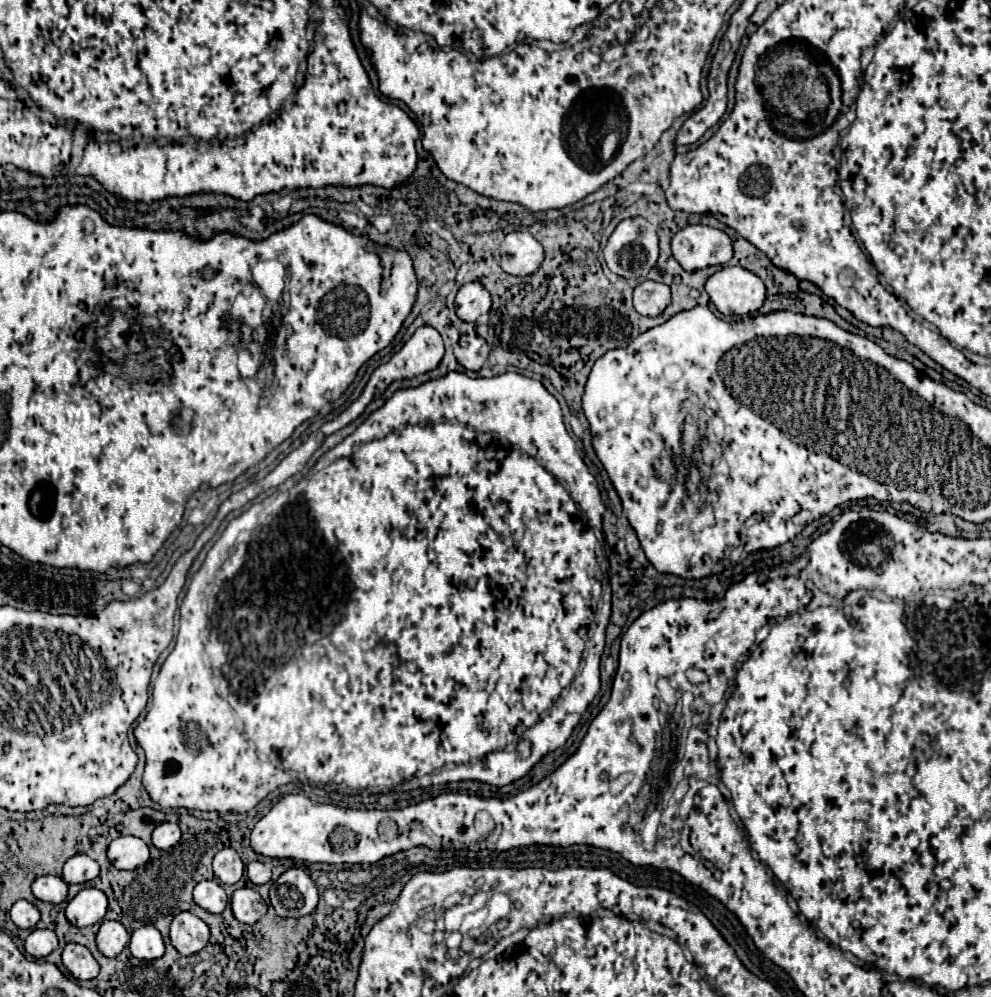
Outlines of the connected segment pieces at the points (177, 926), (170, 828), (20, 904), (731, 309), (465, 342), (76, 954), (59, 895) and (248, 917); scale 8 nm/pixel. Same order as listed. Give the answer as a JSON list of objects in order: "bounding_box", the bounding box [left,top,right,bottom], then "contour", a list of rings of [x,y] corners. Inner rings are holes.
[{"bounding_box":[171,912,209,956],"contour":[[[181,912],[171,922],[171,944],[185,956],[197,954],[209,942],[209,926],[191,912]]]},{"bounding_box":[153,822,181,850],"contour":[[[163,822],[153,830],[153,844],[159,850],[169,850],[181,840],[181,828],[175,822]]]},{"bounding_box":[11,900,41,930],"contour":[[[17,900],[11,908],[11,920],[19,928],[29,928],[31,930],[41,920],[41,912],[29,900]]]},{"bounding_box":[705,266,765,316],"contour":[[[729,266],[713,274],[705,284],[711,302],[725,316],[753,314],[765,304],[765,282],[741,266]]]},{"bounding_box":[455,328,489,372],"contour":[[[473,328],[467,334],[461,334],[459,344],[455,348],[455,358],[459,360],[459,364],[463,364],[471,372],[477,372],[485,364],[487,356],[489,356],[489,346],[481,336],[475,334]]]},{"bounding_box":[63,944,99,980],"contour":[[[67,944],[63,950],[63,964],[77,980],[91,980],[99,974],[99,962],[93,958],[87,946]]]},{"bounding_box":[31,876,69,904],"contour":[[[39,876],[31,888],[35,898],[51,904],[65,902],[69,894],[69,884],[61,876]]]},{"bounding_box":[231,888,267,924],"contour":[[[251,888],[235,890],[231,898],[231,908],[235,918],[243,924],[255,924],[259,918],[267,914],[265,900],[259,896],[257,890],[251,890]]]}]

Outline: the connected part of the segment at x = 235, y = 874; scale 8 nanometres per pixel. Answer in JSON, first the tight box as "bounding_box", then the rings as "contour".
{"bounding_box":[213,848,245,884],"contour":[[[223,848],[213,858],[213,872],[223,884],[235,884],[241,880],[245,864],[233,848]]]}

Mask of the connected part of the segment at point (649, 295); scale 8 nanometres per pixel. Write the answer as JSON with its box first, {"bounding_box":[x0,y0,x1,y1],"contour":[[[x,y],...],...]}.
{"bounding_box":[633,280,671,318],"contour":[[[645,280],[633,292],[633,306],[641,316],[657,318],[671,302],[671,288],[661,282]]]}

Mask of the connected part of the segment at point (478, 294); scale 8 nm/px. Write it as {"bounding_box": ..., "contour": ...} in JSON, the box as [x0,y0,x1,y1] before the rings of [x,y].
{"bounding_box":[455,282,491,322],"contour":[[[479,282],[461,286],[455,298],[455,310],[463,322],[475,322],[479,316],[485,316],[491,310],[489,292]]]}

